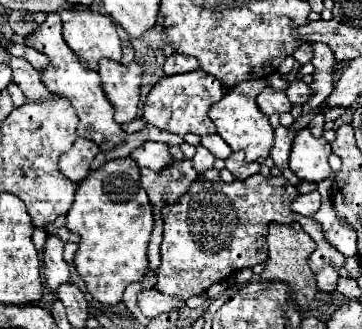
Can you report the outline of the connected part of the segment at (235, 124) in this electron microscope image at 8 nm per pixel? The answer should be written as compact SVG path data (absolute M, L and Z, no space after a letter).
M267 78L261 80L249 80L243 84L237 84L231 92L227 92L219 102L215 102L209 110L209 118L217 126L219 136L231 146L233 152L243 150L249 162L261 160L269 156L269 150L273 146L273 128L269 124L269 118L259 110L255 98L257 94L267 86Z

